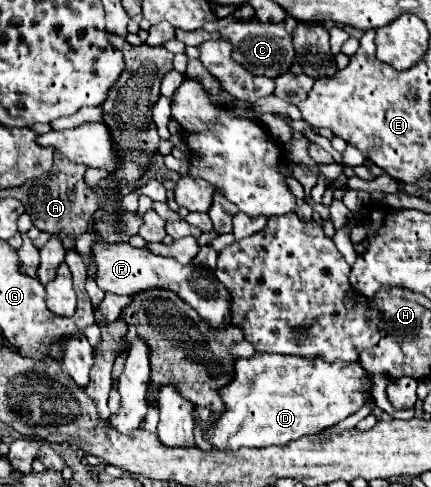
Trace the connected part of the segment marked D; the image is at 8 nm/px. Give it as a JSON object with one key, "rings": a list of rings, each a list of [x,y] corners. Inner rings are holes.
{"rings":[[[254,354],[252,358],[236,358],[236,368],[232,380],[220,388],[224,402],[222,414],[204,426],[194,410],[194,422],[200,424],[206,440],[218,450],[236,452],[242,446],[246,448],[266,448],[266,446],[286,446],[292,440],[298,440],[306,434],[318,434],[346,416],[354,414],[366,400],[372,382],[358,362],[324,362],[322,358],[306,360],[298,356],[280,356],[280,354]]]}

